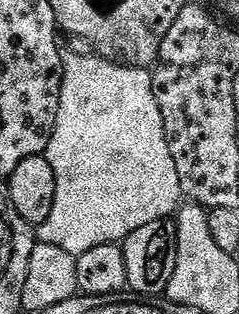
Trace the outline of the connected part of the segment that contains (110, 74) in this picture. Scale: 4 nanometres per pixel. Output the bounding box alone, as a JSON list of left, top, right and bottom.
[37,52,185,256]

